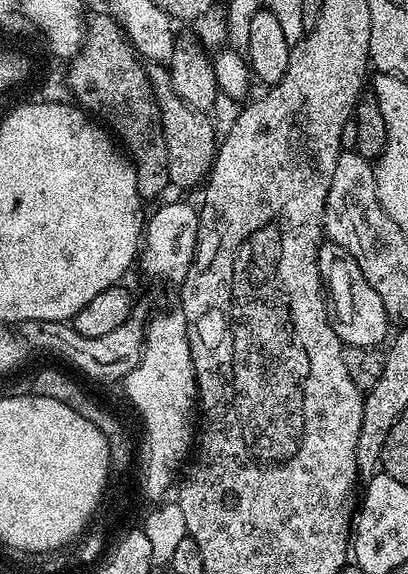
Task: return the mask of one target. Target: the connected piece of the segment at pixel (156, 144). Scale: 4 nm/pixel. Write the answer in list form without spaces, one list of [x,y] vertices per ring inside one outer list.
[[[107,19],[101,24],[91,25],[89,49],[86,50],[85,58],[75,65],[72,86],[76,89],[79,101],[84,101],[86,107],[91,106],[108,115],[104,124],[130,157],[130,163],[136,169],[138,194],[141,201],[148,202],[170,188],[168,151],[160,127],[160,109],[152,95],[152,85],[148,83],[145,65],[131,43],[122,35],[116,20]]]

